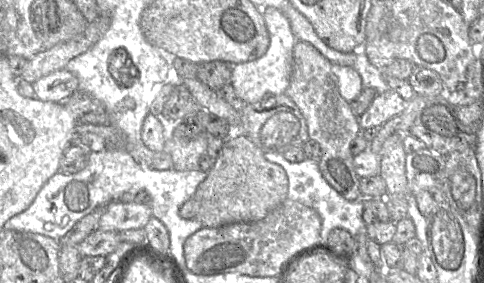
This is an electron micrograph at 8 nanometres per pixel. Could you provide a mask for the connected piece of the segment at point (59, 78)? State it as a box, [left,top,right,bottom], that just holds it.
[32,68,78,102]

